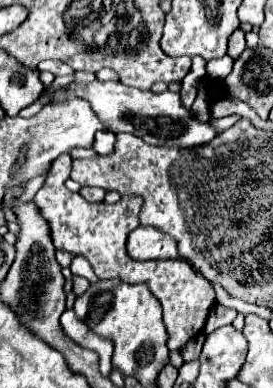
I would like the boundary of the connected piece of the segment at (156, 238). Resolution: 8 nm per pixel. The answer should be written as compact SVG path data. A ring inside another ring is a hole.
M136 227L128 235L128 255L138 261L178 257L176 241L156 227Z

